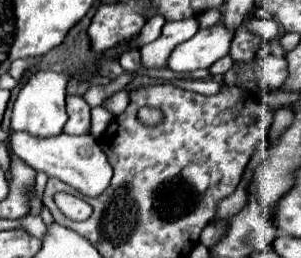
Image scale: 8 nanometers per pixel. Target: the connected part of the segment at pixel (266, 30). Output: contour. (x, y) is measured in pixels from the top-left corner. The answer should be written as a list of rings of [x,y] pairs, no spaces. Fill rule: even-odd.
[[[252,18],[247,23],[247,27],[250,32],[256,36],[259,36],[265,41],[274,38],[279,32],[279,24],[274,18],[268,20]]]

